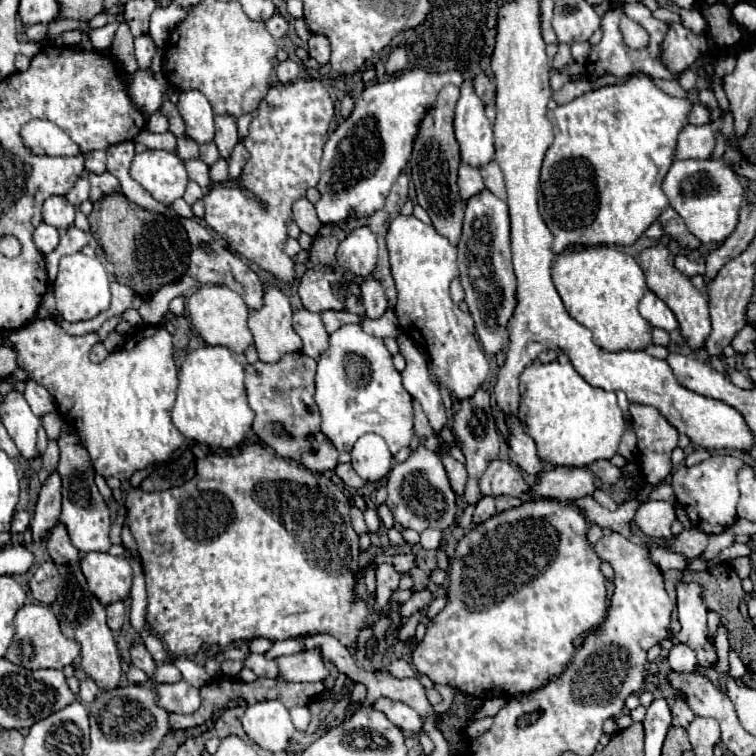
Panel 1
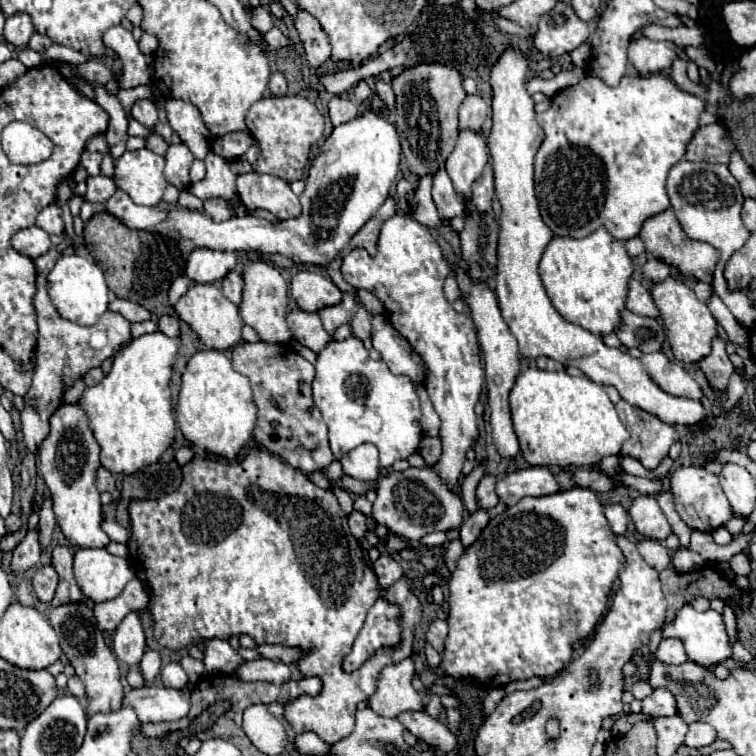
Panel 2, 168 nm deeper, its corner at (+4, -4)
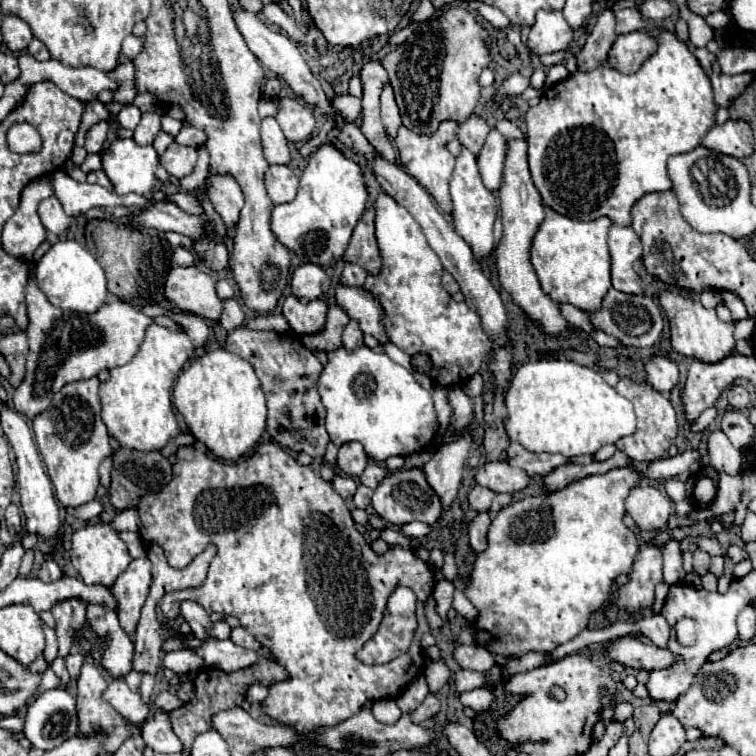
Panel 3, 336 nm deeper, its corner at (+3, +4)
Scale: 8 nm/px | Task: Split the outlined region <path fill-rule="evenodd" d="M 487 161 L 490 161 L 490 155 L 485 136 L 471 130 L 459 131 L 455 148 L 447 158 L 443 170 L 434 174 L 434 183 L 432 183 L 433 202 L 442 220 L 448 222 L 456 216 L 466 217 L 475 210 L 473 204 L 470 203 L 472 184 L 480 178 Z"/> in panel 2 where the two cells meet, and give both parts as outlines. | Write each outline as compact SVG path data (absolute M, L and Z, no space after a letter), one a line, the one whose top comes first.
M471 130L459 131L457 144L447 158L443 170L451 178L456 194L464 200L464 217L475 210L470 203L472 184L480 178L487 161L490 161L490 155L485 136Z
M445 170L437 171L434 174L434 183L432 183L432 198L439 217L448 222L451 218L464 217L464 200L453 189L453 183Z

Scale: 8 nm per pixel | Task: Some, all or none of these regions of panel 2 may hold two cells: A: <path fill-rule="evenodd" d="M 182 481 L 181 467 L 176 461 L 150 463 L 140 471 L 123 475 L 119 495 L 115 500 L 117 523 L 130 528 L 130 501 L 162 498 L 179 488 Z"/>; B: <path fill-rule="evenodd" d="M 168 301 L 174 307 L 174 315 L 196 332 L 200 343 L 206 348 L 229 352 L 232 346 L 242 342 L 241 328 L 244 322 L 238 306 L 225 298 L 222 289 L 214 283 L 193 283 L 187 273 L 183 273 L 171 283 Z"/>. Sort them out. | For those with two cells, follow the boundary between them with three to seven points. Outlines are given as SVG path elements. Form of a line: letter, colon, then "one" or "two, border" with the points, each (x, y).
A: one
B: two, border (194, 283), (178, 298), (173, 306)

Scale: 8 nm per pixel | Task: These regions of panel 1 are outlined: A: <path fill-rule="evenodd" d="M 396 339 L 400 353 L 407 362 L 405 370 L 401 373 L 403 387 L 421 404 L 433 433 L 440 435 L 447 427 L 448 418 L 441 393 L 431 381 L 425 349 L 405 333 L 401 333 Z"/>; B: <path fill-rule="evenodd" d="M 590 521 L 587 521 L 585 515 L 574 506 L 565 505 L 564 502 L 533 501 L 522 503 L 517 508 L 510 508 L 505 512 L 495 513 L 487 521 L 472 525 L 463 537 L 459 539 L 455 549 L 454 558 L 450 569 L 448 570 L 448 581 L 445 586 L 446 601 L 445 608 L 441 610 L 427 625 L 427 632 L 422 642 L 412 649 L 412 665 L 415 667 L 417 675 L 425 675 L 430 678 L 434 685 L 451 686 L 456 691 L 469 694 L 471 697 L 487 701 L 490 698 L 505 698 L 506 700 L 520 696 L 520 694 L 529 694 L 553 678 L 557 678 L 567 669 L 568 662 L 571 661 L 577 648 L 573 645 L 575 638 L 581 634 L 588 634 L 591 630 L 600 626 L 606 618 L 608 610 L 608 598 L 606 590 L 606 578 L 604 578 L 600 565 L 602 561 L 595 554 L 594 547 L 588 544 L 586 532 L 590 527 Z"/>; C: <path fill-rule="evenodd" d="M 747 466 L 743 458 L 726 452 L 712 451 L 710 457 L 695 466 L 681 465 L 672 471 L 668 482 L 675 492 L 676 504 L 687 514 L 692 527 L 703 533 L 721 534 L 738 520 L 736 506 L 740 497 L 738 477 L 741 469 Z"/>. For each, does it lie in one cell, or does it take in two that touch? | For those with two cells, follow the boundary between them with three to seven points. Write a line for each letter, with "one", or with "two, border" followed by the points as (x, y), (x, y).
A: one
B: one
C: one

